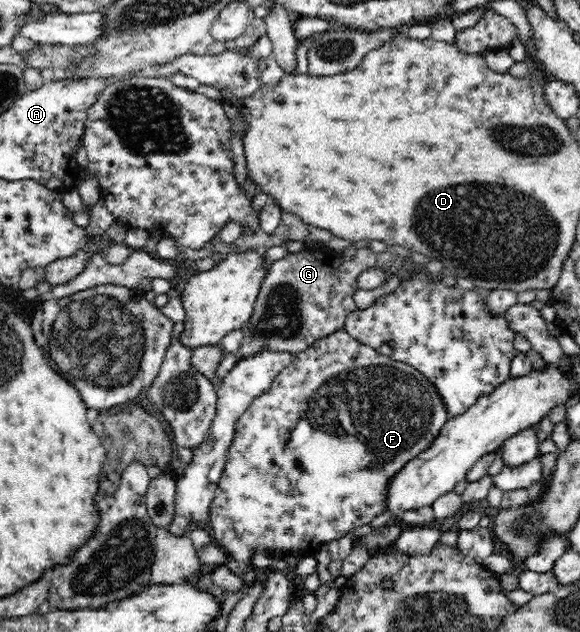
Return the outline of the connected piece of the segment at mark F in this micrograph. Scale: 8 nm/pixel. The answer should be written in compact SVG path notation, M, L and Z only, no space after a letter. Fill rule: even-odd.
M345 330L337 331L334 334L330 334L329 337L322 338L320 341L314 342L306 350L302 350L301 353L293 354L292 364L286 366L285 369L282 369L278 376L274 379L272 386L261 395L258 395L254 400L248 405L248 409L242 414L241 418L236 422L235 426L235 438L230 446L226 464L224 466L224 472L222 472L221 478L217 485L217 490L215 496L210 504L210 528L212 528L211 538L213 543L218 545L225 552L228 551L234 560L237 562L244 562L250 564L254 554L257 551L266 554L274 555L289 555L298 558L302 557L313 557L318 550L326 545L328 542L340 540L344 538L348 532L352 532L358 526L363 524L370 524L378 514L384 514L388 509L388 498L389 498L389 483L396 477L396 474L404 468L405 464L416 459L416 456L419 456L421 453L425 453L427 449L434 443L436 438L439 438L439 433L443 430L445 423L450 419L448 412L448 404L441 397L441 394L438 393L437 387L434 386L433 382L430 382L429 378L426 378L425 374L422 374L422 371L416 370L413 366L410 366L410 363L394 361L390 357L382 354L381 351L377 351L374 347L366 345L366 343L361 343L353 337L353 335L348 334Z

